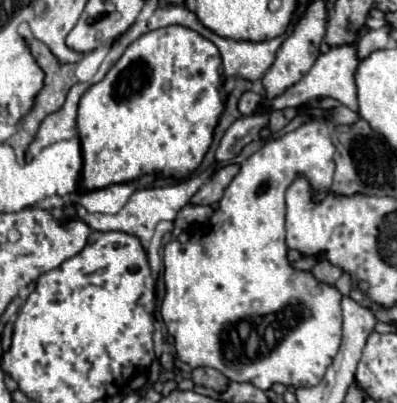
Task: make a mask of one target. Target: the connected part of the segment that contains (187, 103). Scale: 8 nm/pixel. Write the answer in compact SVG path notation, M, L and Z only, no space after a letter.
M167 25L133 41L109 73L81 97L77 111L77 131L83 151L79 191L131 183L149 173L165 179L185 179L193 175L213 143L213 131L225 109L219 67L219 49L209 39L183 25Z

